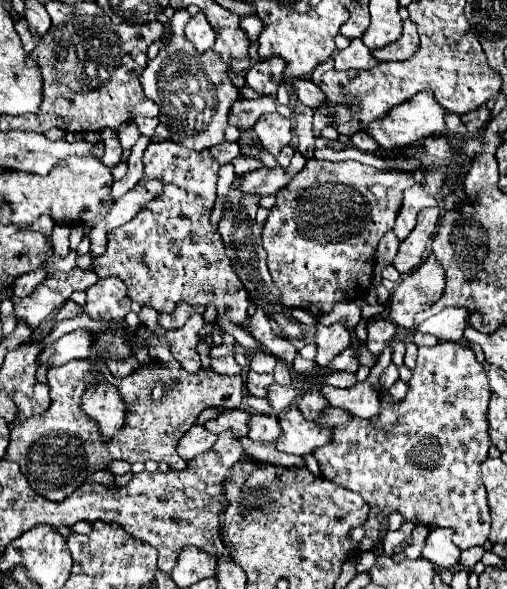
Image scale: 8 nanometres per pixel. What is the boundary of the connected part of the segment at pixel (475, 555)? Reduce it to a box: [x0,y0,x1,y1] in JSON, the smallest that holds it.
[460,547,484,567]

